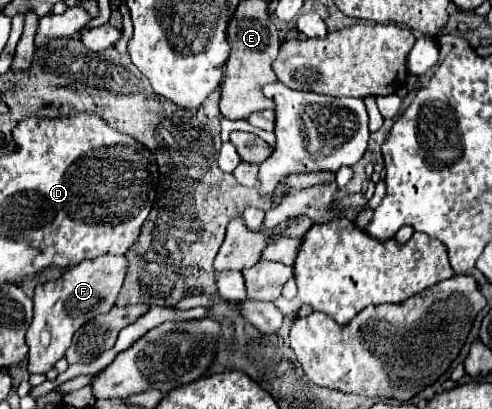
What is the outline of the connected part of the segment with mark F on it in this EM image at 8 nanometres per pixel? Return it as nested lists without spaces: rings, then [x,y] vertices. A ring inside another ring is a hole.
[[[104,254],[92,260],[80,262],[72,270],[68,270],[58,280],[48,280],[36,286],[34,292],[34,320],[26,332],[28,352],[28,372],[30,374],[46,374],[54,364],[64,358],[66,348],[72,342],[74,332],[98,314],[106,314],[122,288],[122,280],[126,274],[126,260],[122,256]]]

